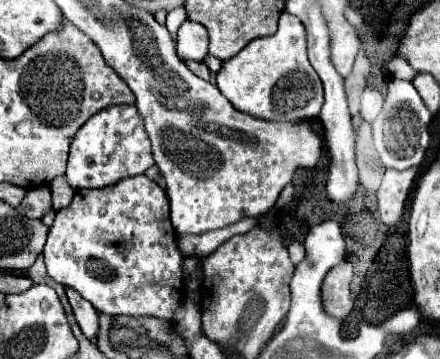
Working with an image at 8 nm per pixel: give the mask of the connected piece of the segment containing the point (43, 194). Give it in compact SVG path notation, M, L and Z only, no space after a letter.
M36 186L26 190L24 200L16 208L20 216L28 216L32 220L42 220L48 210L52 210L52 194L48 186Z

